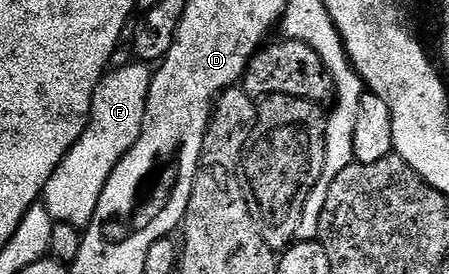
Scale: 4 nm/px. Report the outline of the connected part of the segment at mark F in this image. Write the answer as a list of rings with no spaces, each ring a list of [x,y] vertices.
[[[133,63],[123,68],[115,67],[103,76],[94,95],[90,121],[84,134],[74,143],[60,166],[56,166],[52,178],[48,178],[41,203],[45,204],[48,214],[57,223],[71,224],[83,230],[90,225],[112,170],[116,170],[124,154],[128,154],[140,138],[146,125],[146,103],[152,72],[145,63]]]

